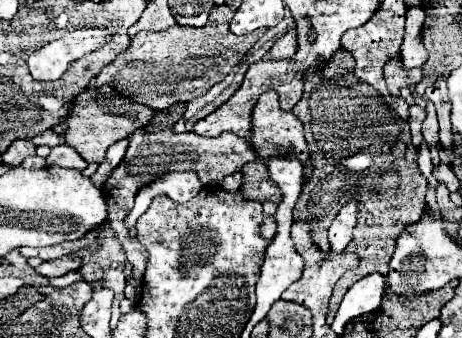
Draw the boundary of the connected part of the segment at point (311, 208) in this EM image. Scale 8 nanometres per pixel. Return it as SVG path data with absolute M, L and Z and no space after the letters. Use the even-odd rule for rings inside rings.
M319 68L311 70L311 74L305 78L305 94L291 112L305 126L305 138L309 142L315 164L313 176L303 184L303 192L293 210L293 218L311 224L313 240L323 252L329 252L327 230L333 218L351 198L359 202L357 226L345 252L359 254L361 264L359 268L345 272L333 290L327 316L327 322L333 322L345 292L357 280L373 272L383 276L389 274L389 260L393 256L399 232L421 218L427 206L427 180L417 168L417 148L411 144L409 124L401 122L401 118L389 110L379 92L373 86L363 84L363 80L359 80L353 72L325 80ZM361 152L371 152L373 164L369 168L363 166L365 160L361 158Z

